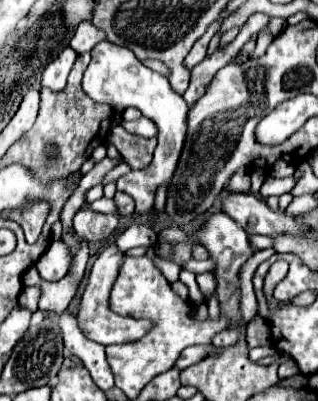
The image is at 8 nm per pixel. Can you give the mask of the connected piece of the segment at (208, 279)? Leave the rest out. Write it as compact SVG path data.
M211 272L197 274L197 284L199 284L201 292L205 294L205 298L209 298L211 292L215 290L215 286L217 286L217 282L215 282L215 274L211 274Z

